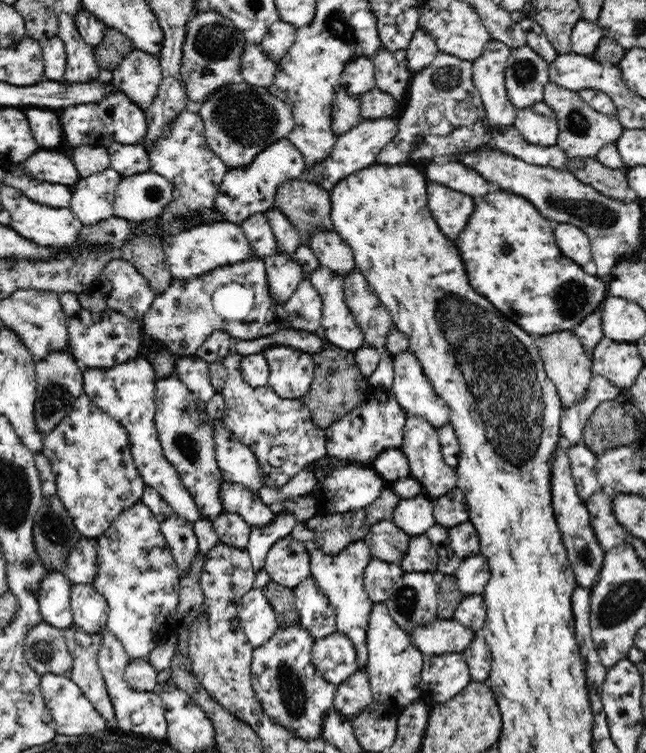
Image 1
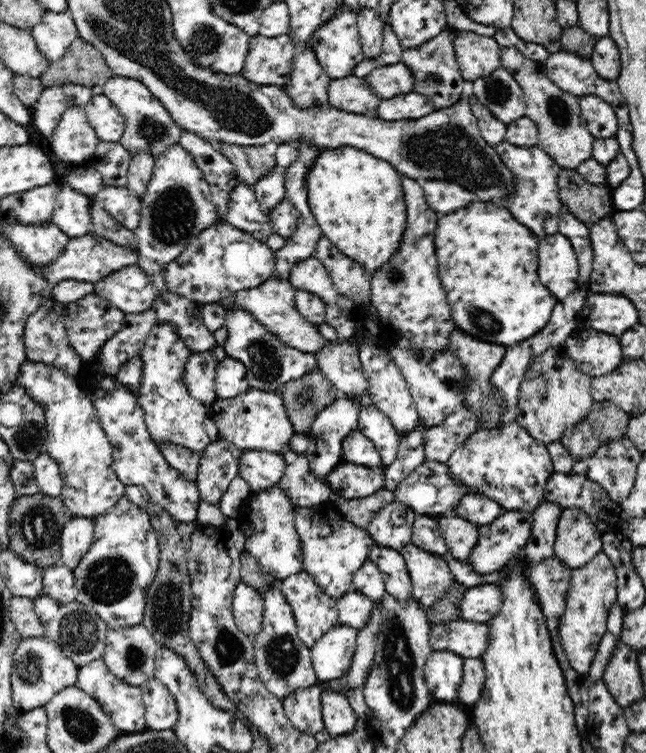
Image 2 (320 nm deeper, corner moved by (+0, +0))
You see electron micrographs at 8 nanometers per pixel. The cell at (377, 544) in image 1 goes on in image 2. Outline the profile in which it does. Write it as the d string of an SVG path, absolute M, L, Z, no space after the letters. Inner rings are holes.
M373 543L369 559L382 571L385 594L398 603L407 603L413 596L413 584L400 551L380 547Z

